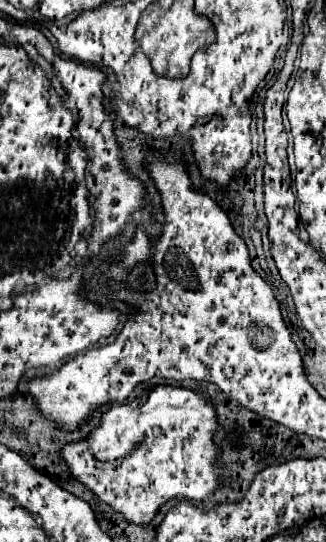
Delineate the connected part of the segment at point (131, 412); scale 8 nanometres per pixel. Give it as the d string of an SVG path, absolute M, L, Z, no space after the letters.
M155 386L145 404L137 408L111 408L101 418L101 426L83 442L67 444L61 458L69 464L73 476L91 488L103 502L135 524L147 524L159 506L171 498L205 500L219 488L217 446L211 442L217 430L213 406L201 396L181 386Z

